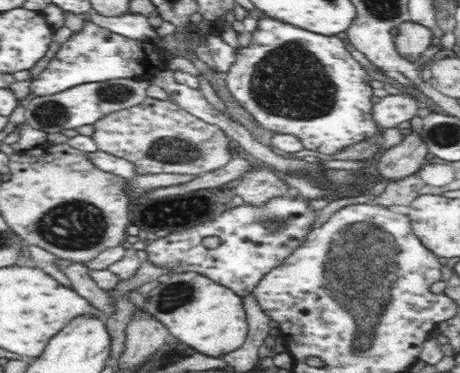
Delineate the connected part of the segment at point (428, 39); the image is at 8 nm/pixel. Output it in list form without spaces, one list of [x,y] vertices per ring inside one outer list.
[[[406,21],[394,32],[394,47],[402,58],[414,63],[432,43],[432,32],[425,25]]]

